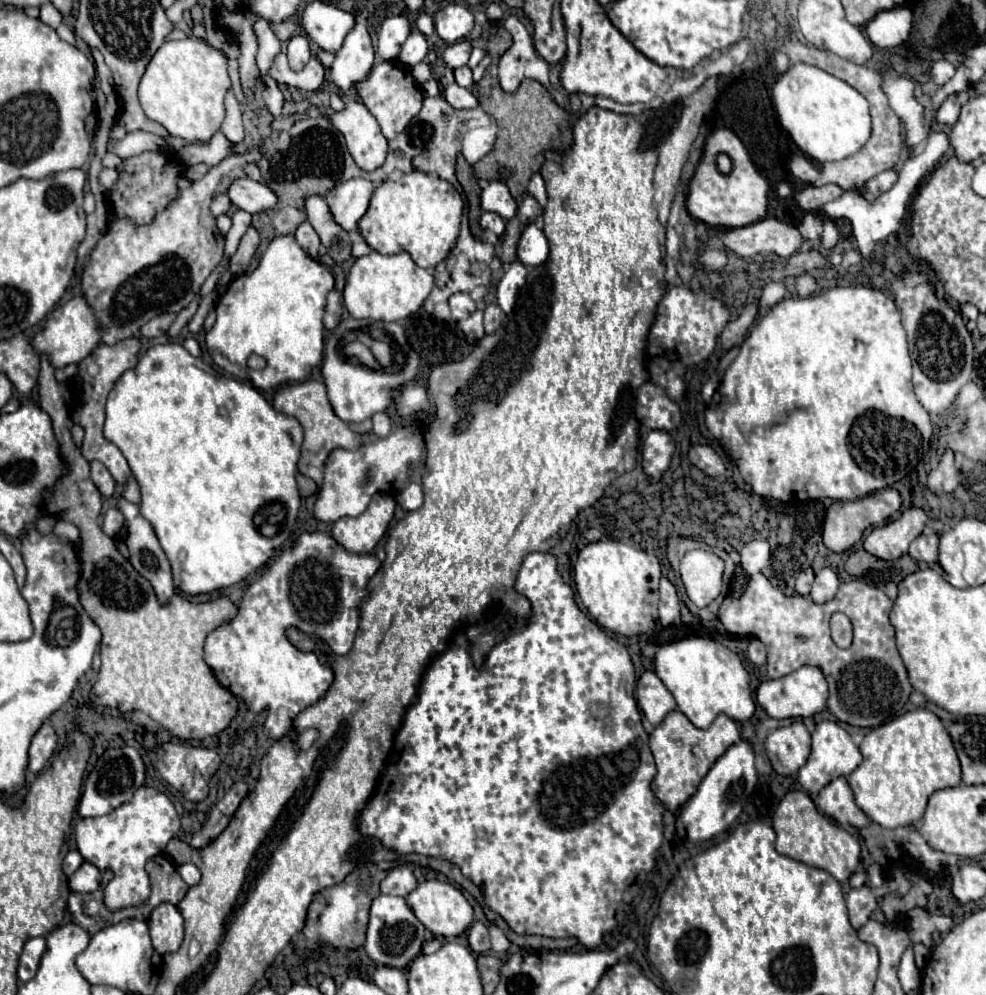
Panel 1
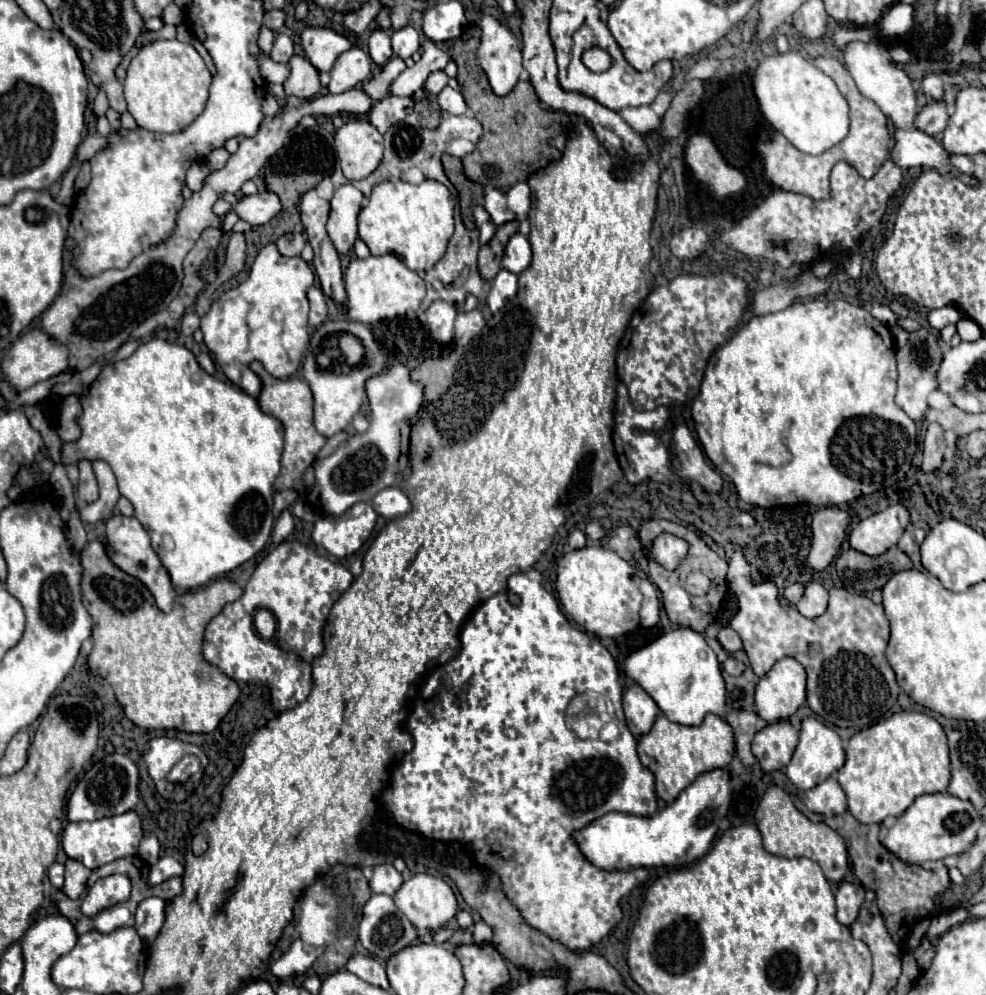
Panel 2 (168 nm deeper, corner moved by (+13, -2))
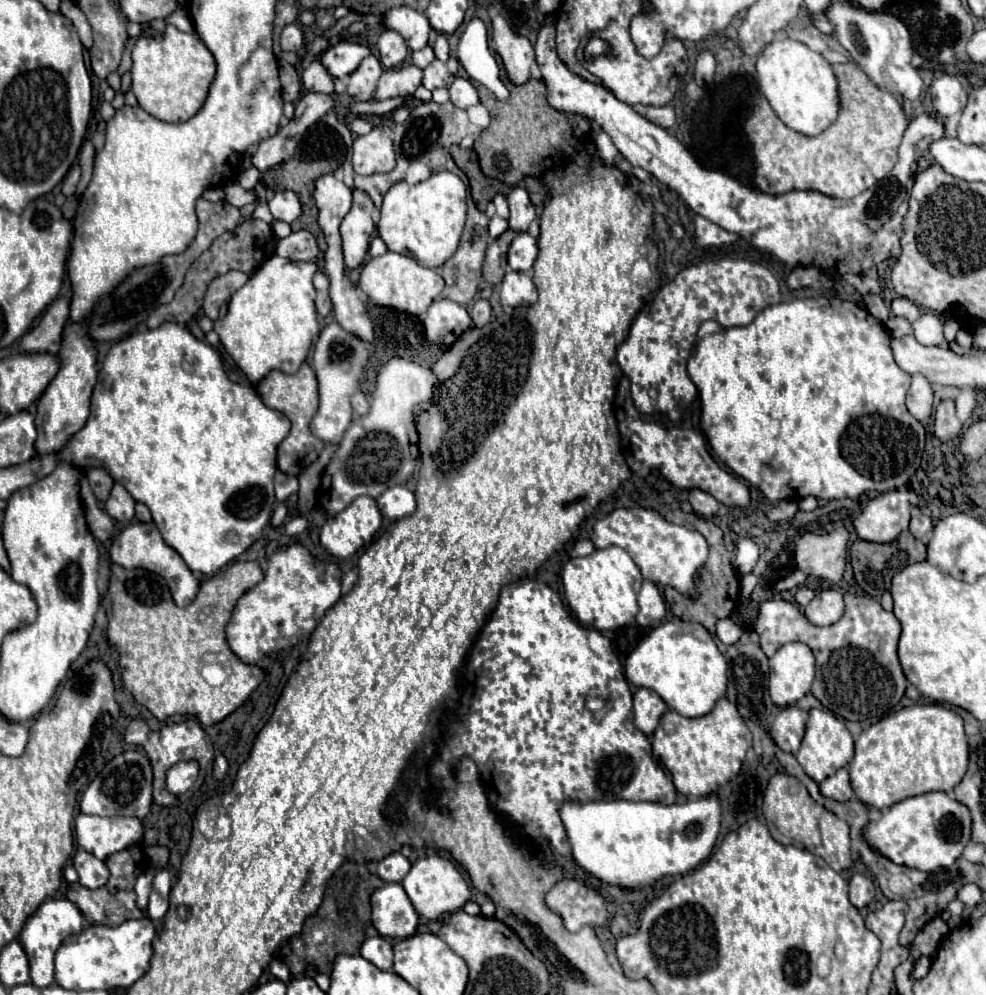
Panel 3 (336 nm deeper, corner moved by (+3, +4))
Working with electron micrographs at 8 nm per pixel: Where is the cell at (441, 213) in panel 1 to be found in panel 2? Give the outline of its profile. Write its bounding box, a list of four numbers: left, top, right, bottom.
[358,179,454,271]

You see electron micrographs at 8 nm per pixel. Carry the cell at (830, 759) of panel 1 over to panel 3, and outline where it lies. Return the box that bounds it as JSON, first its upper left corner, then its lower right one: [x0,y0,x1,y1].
[796,709,854,783]

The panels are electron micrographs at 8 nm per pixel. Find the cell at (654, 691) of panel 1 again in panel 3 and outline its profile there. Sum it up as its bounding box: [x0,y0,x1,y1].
[634,689,666,735]

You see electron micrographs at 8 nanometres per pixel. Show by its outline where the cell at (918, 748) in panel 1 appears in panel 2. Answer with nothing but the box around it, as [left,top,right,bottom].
[838,711,950,825]

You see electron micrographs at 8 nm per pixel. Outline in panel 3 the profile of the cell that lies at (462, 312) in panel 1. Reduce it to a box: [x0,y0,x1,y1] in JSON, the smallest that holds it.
[424,299,472,347]

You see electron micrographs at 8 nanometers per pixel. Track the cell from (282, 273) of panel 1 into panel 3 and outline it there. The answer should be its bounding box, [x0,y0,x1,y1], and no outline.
[214,255,320,383]

